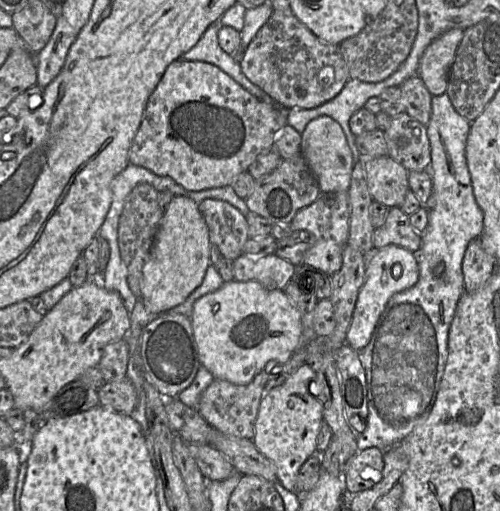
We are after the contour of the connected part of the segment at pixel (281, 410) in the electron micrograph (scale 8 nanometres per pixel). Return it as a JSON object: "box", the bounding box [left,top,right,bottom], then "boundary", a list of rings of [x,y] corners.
{"box":[252,364,323,492],"boundary":[[[307,364],[289,375],[279,375],[279,384],[265,392],[259,405],[252,441],[257,449],[276,466],[277,481],[295,492],[300,467],[317,452],[317,438],[323,422],[323,406],[309,391],[316,372]]]}

